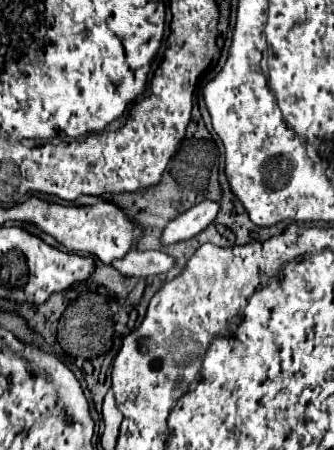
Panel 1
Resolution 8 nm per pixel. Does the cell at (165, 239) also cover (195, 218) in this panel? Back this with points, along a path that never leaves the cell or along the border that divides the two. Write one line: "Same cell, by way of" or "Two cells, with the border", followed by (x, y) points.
Same cell, by way of (181, 228)

